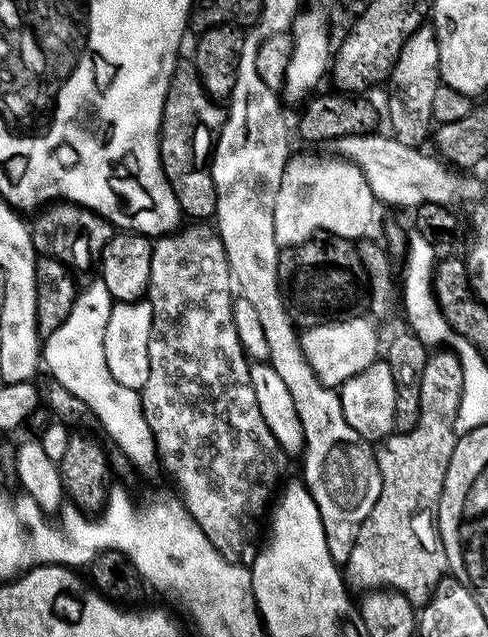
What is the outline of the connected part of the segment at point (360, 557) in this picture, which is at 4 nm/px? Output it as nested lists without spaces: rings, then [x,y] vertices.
[[[418,426],[418,430],[409,428],[397,431],[379,445],[381,450],[386,450],[386,468],[380,471],[381,494],[377,500],[380,506],[374,506],[361,522],[356,541],[350,550],[346,580],[353,589],[400,592],[413,606],[423,606],[432,597],[438,582],[445,579],[449,571],[448,555],[440,537],[436,511],[442,498],[442,486],[446,482],[446,470],[450,466],[450,454],[454,454],[457,440],[442,440],[442,432],[434,434],[434,438],[436,440],[430,440]]]

